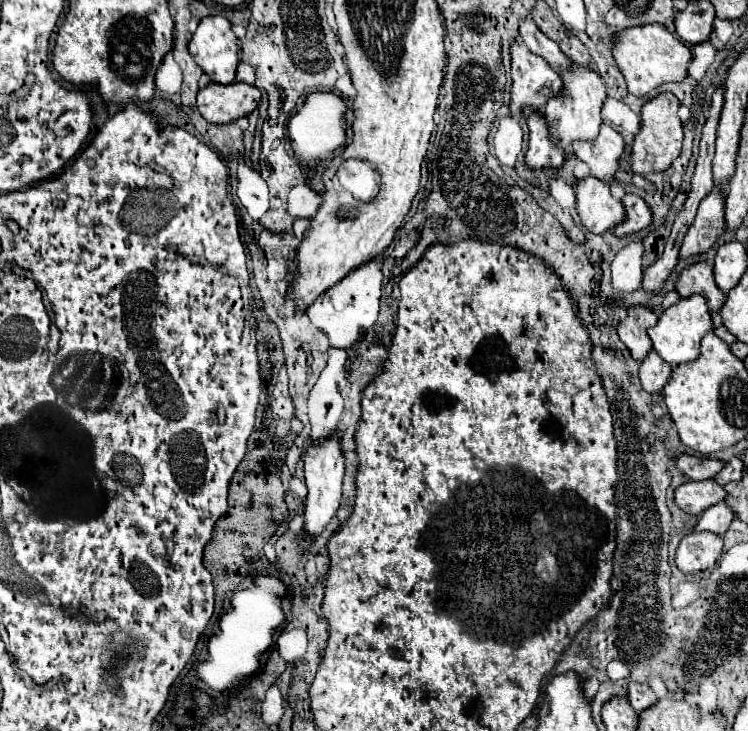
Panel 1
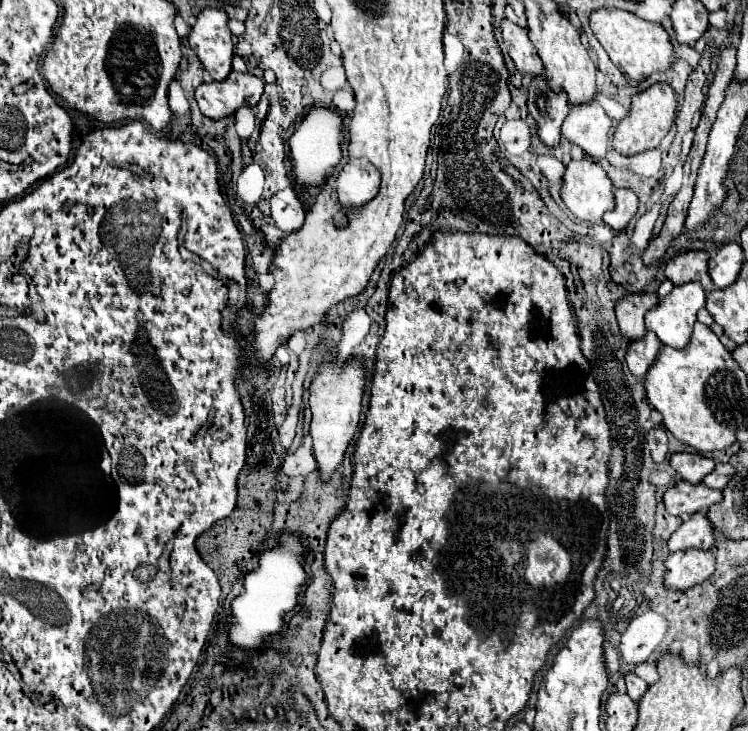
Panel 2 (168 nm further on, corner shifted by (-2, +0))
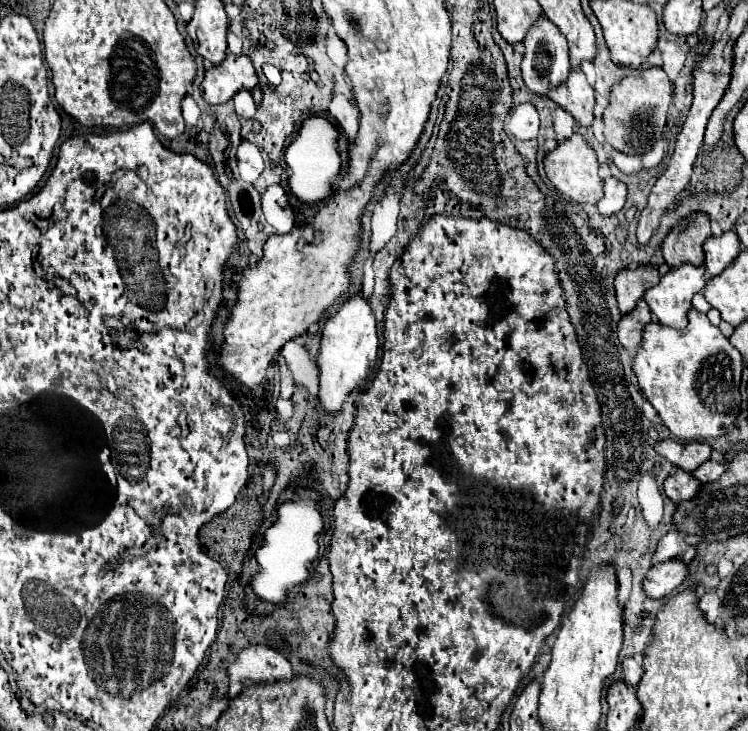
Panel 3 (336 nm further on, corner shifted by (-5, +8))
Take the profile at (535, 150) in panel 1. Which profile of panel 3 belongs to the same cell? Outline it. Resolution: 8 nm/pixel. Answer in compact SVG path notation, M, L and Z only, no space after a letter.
M545 16L527 32L525 38L525 58L521 62L523 82L525 86L539 96L545 96L547 90L555 90L555 86L561 86L567 80L569 74L569 52L567 52L567 40L557 30L555 24L551 24Z

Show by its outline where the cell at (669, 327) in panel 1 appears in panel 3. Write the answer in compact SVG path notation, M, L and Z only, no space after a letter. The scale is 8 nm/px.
M685 264L669 270L655 288L649 288L643 300L649 304L655 318L671 328L683 330L687 326L687 310L691 310L691 298L707 284L705 268Z

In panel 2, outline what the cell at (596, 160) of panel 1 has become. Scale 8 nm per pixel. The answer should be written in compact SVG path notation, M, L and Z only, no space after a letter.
M596 98L586 104L570 106L570 112L562 122L562 134L570 142L576 142L590 158L606 156L610 128L612 122Z

